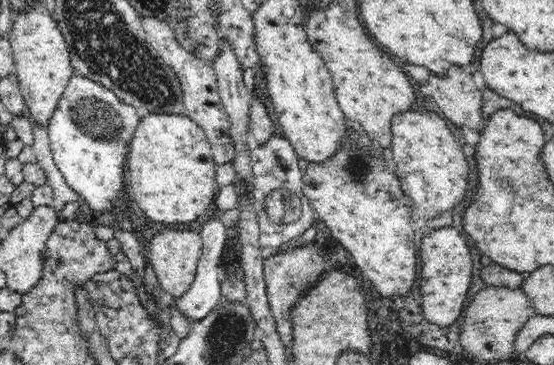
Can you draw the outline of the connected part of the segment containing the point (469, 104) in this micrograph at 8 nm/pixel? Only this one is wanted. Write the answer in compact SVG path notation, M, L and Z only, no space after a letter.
M450 67L449 73L440 78L430 75L426 85L430 86L434 101L446 117L457 127L479 128L485 123L482 117L482 85L478 75L470 75L461 67Z

